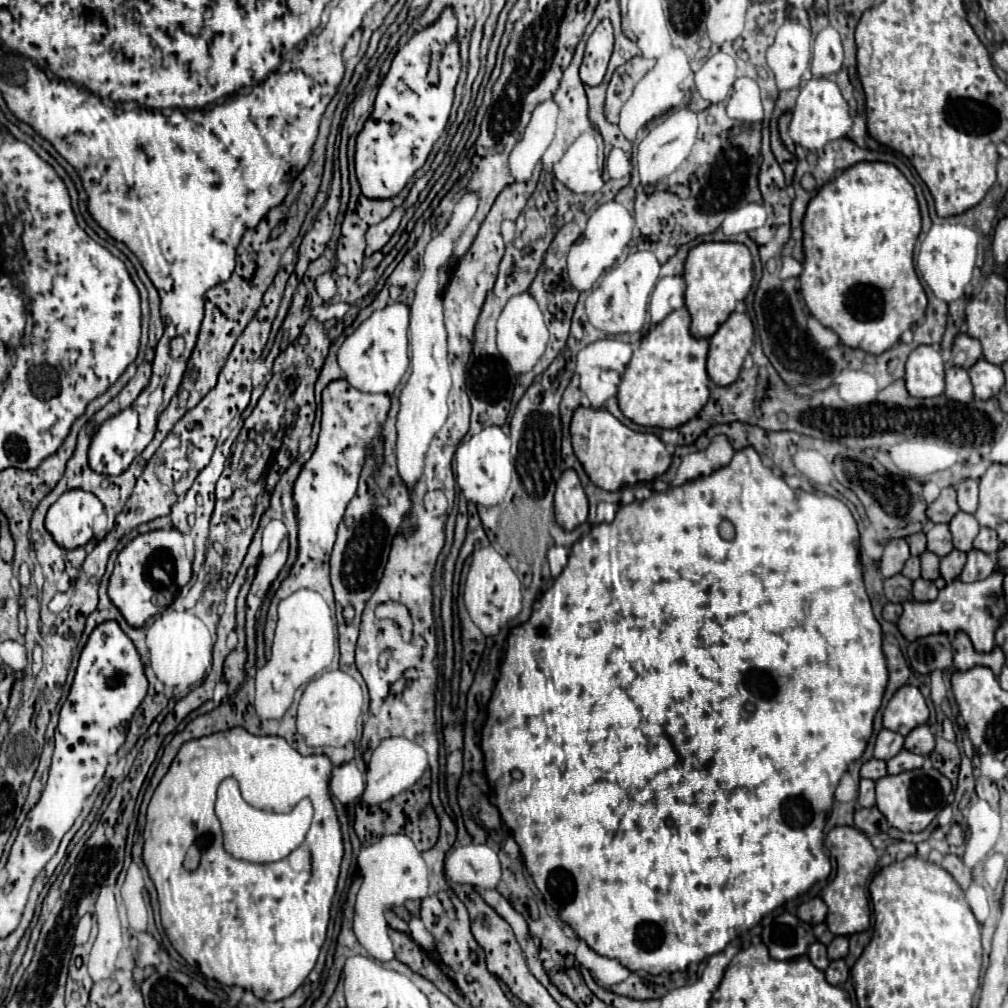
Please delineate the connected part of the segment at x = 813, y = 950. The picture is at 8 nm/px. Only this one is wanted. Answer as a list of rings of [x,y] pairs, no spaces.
[[[815,941],[811,947],[809,947],[809,959],[811,959],[811,963],[817,967],[817,969],[821,969],[821,971],[825,971],[827,967],[829,967],[829,959],[827,959],[827,949],[825,949],[825,945],[823,943],[819,943],[819,941]]]

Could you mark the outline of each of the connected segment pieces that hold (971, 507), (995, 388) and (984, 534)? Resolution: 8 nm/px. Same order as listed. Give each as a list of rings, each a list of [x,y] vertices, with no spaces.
[[[967,479],[957,485],[957,497],[959,497],[959,509],[965,513],[975,513],[977,511],[977,481]]]
[[[979,359],[969,369],[969,377],[973,381],[973,389],[975,389],[975,397],[977,399],[991,399],[991,397],[995,397],[1001,391],[1001,387],[1005,385],[1003,369],[999,365],[989,363],[987,359]]]
[[[983,527],[983,529],[979,531],[979,535],[975,537],[975,541],[973,541],[973,547],[979,549],[979,551],[983,551],[983,553],[987,553],[987,555],[995,555],[997,549],[999,549],[997,533],[995,533],[993,529]]]

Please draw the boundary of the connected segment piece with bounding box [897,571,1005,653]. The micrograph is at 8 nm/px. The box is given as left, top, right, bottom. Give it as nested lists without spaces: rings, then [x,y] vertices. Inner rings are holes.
[[[993,571],[993,575],[989,575],[983,581],[961,583],[959,579],[955,579],[945,589],[939,591],[939,597],[935,601],[927,601],[927,603],[907,601],[903,605],[903,615],[897,623],[897,627],[909,641],[927,637],[927,635],[933,635],[939,631],[949,633],[949,635],[955,635],[957,631],[965,631],[965,633],[969,633],[969,637],[979,653],[989,653],[995,647],[995,629],[1003,615],[1005,615],[1003,575],[999,571]]]

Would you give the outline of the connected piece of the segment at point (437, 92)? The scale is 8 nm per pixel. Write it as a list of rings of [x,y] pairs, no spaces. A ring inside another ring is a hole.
[[[445,9],[433,25],[417,31],[395,55],[379,87],[375,109],[357,135],[355,171],[359,187],[369,199],[389,199],[397,195],[415,171],[423,167],[435,141],[441,137],[461,71],[455,33],[457,19],[451,9]]]

